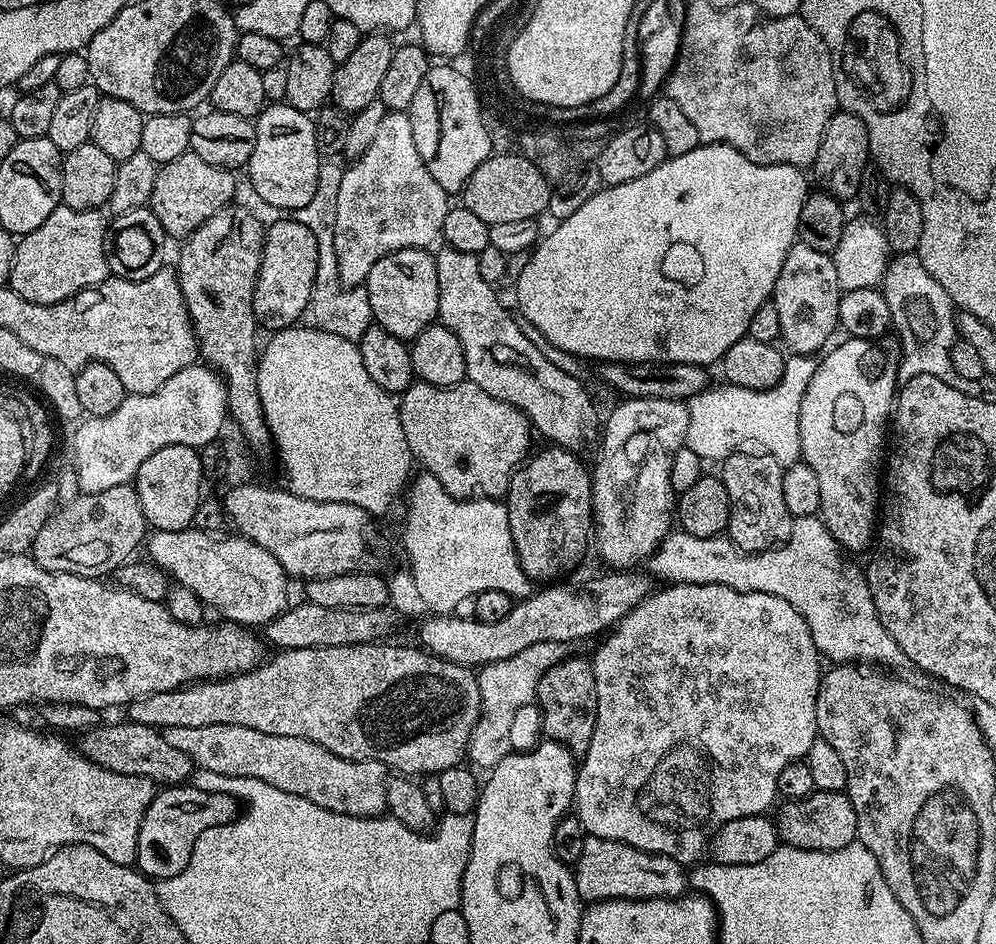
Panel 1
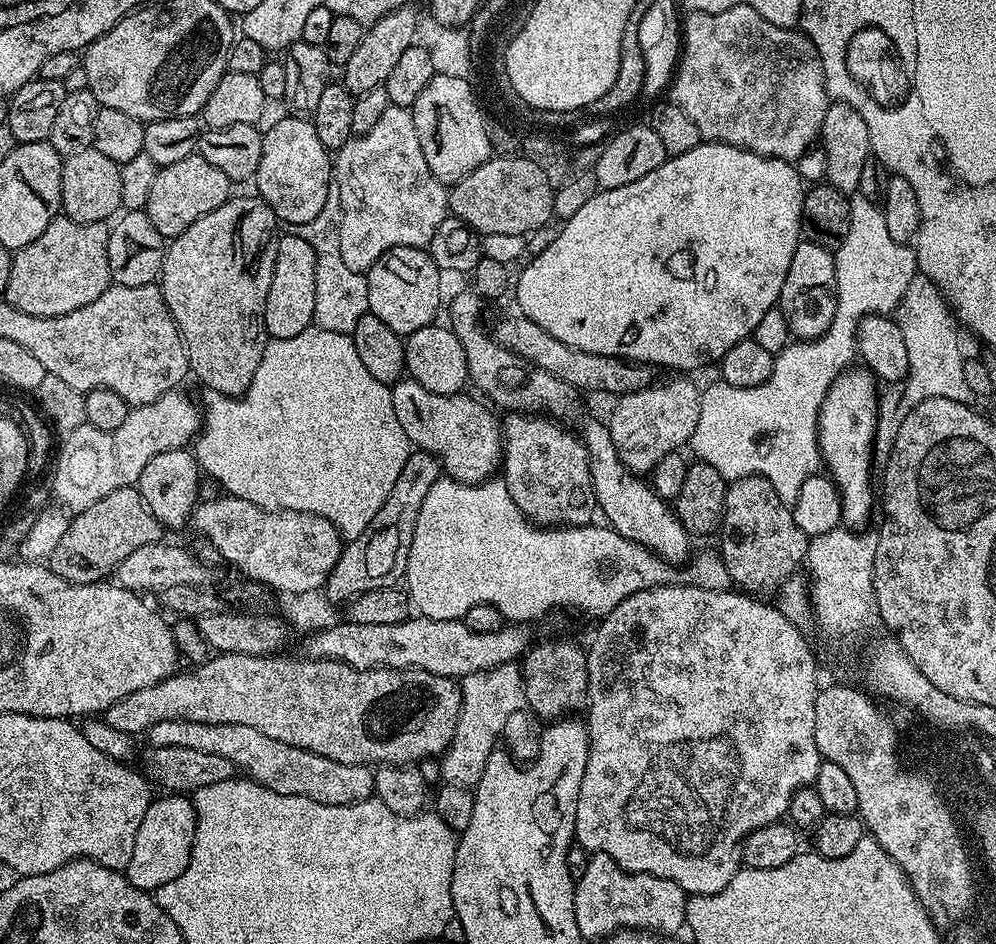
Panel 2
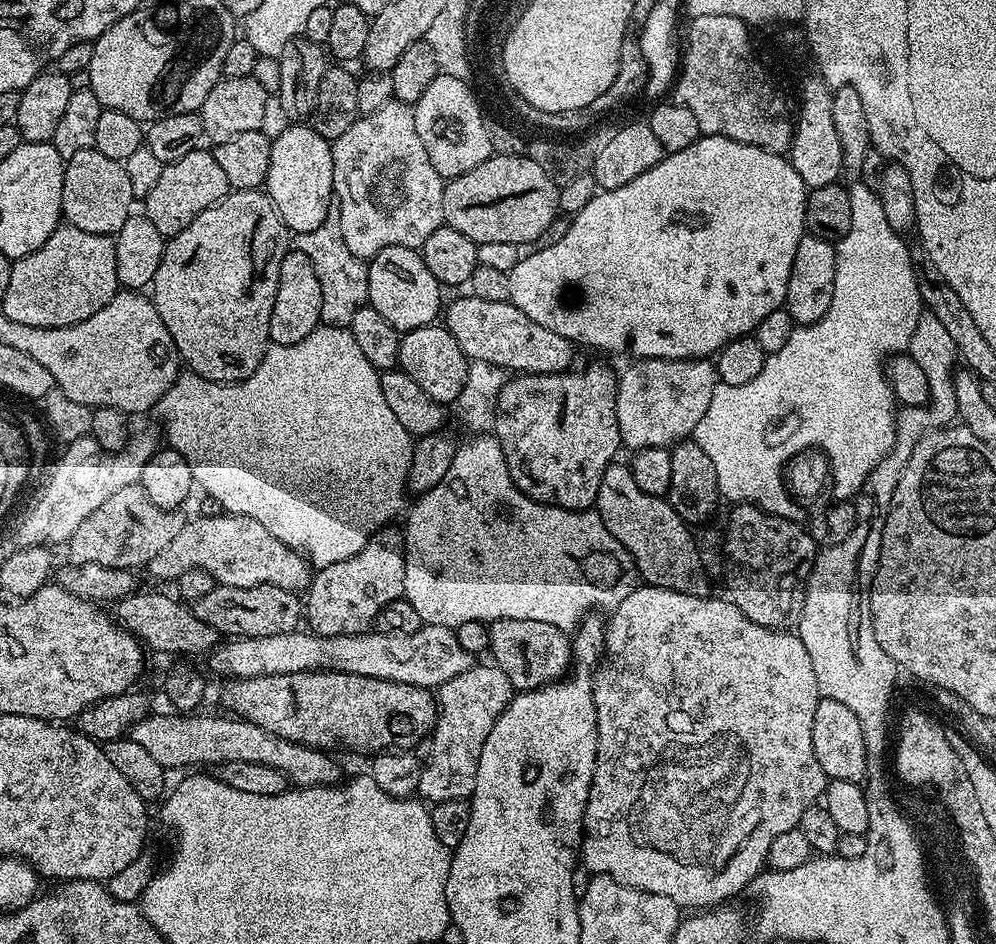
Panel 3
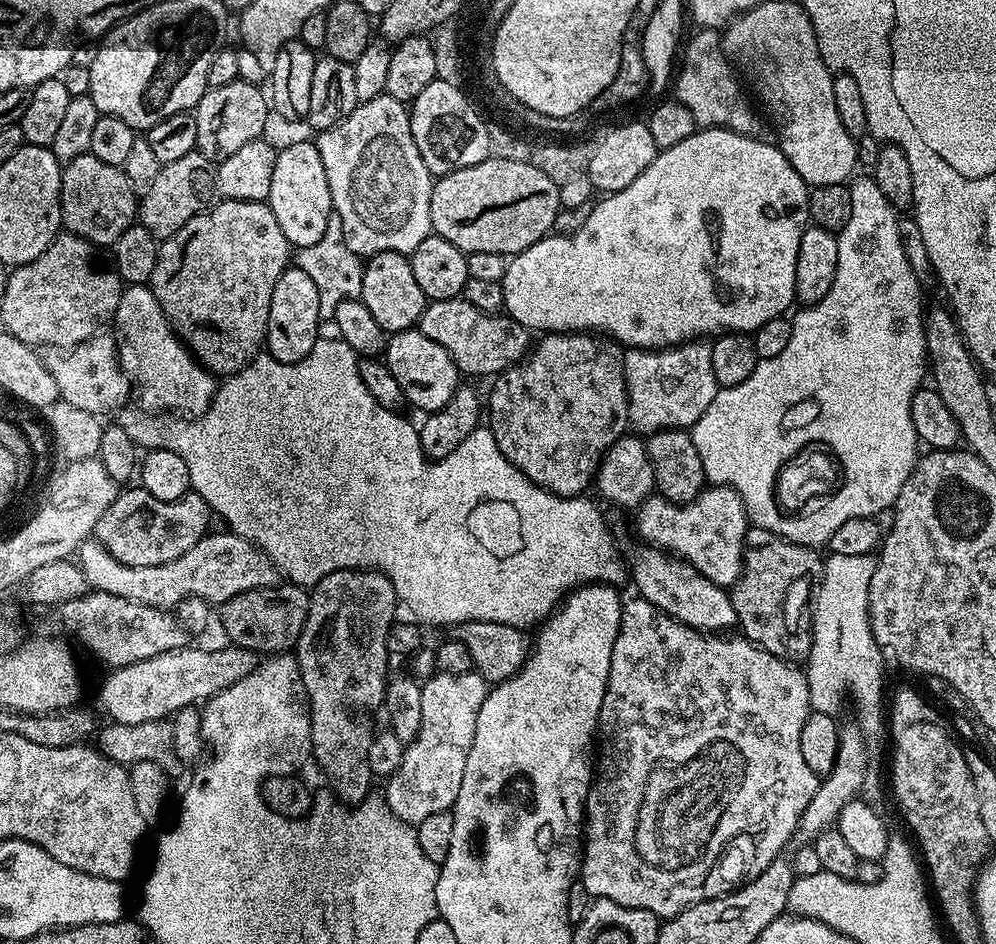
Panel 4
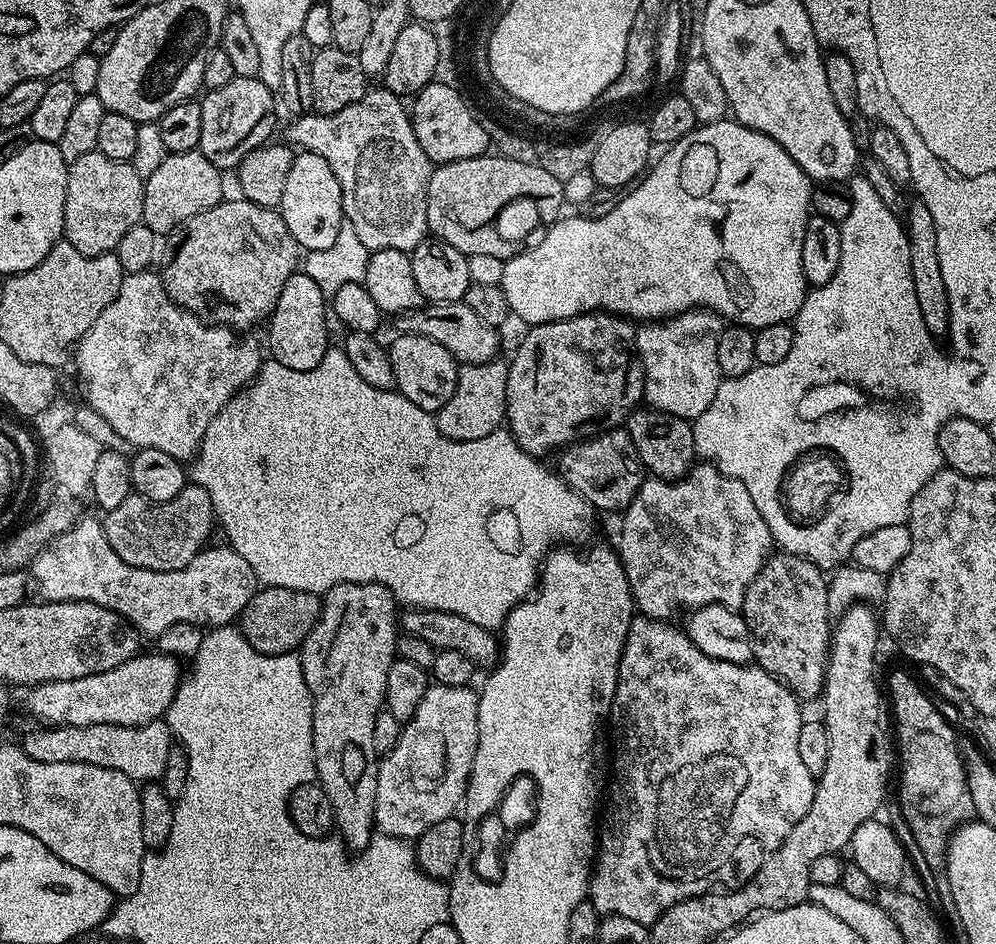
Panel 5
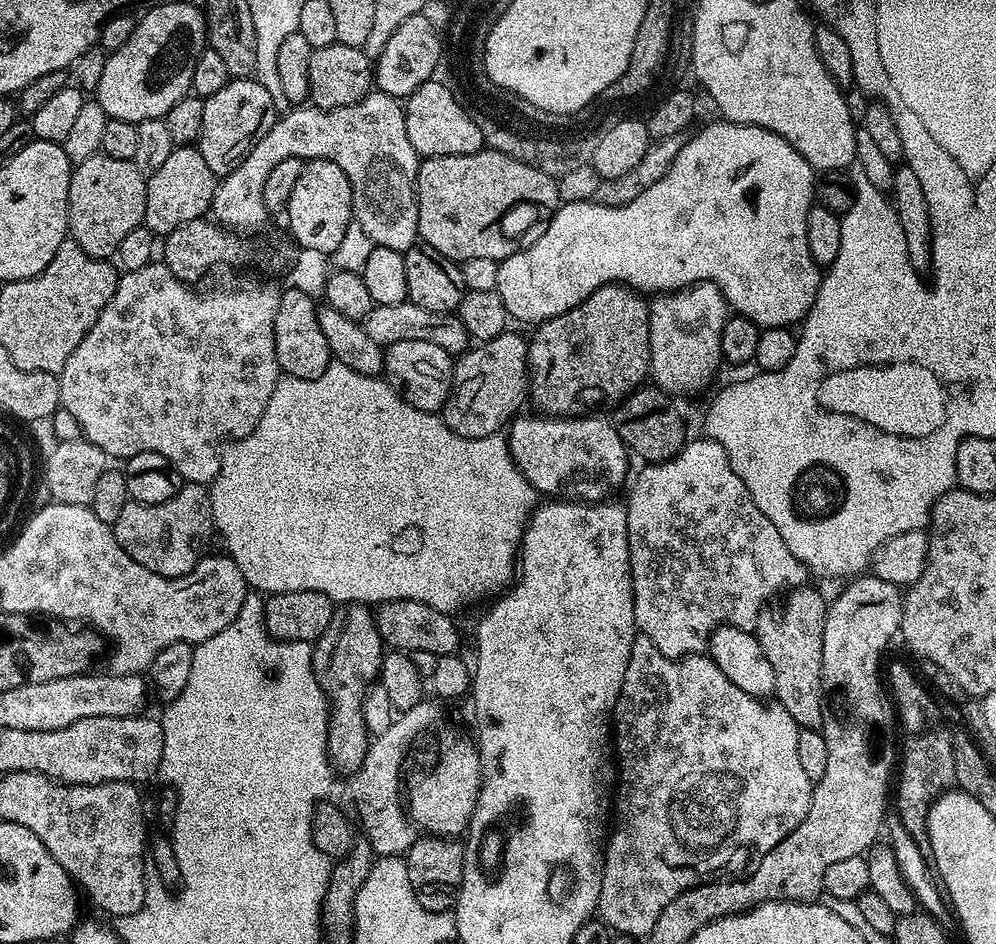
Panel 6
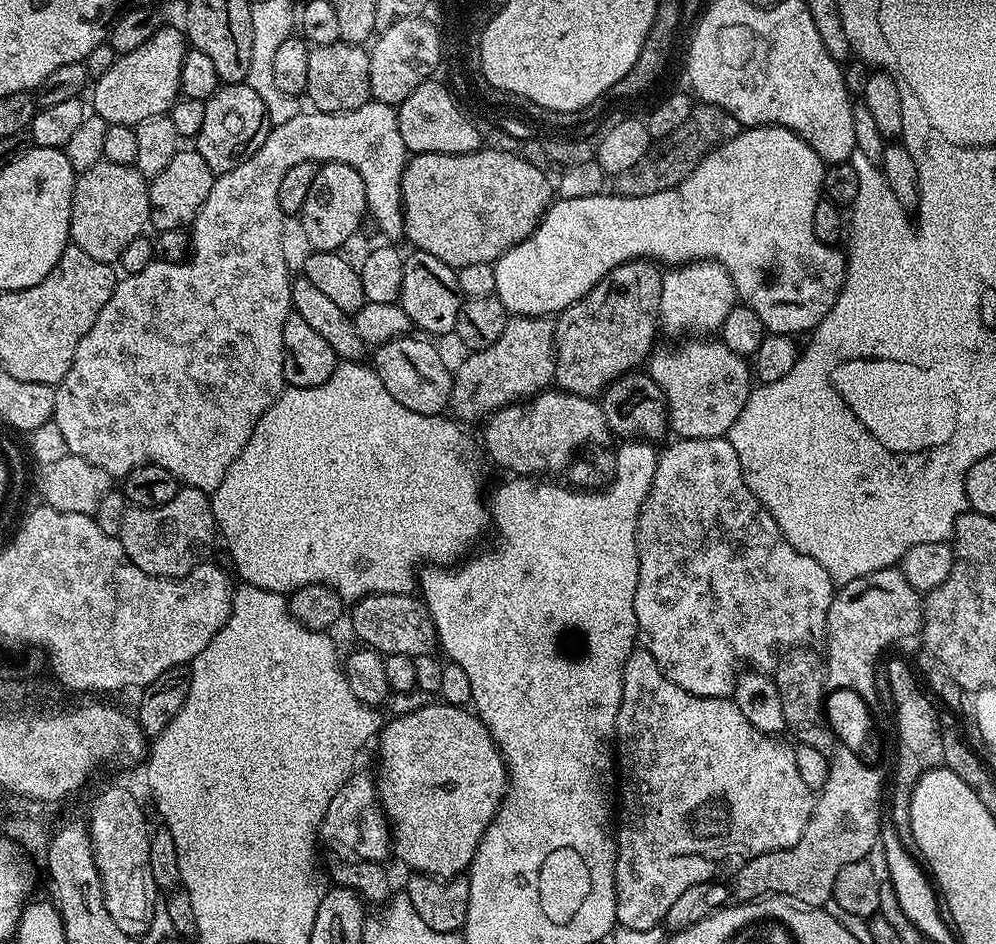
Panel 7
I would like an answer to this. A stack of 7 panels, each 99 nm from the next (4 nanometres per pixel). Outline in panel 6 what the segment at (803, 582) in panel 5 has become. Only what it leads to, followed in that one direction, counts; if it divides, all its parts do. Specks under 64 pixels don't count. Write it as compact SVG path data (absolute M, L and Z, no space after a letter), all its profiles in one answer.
M796 586L787 593L788 601L784 604L784 613L780 620L768 620L757 623L754 628L754 635L762 646L762 654L770 661L770 667L774 670L774 682L776 690L774 693L775 703L780 704L790 718L800 728L819 729L824 723L824 706L826 695L824 683L822 682L822 634L824 616L828 612L829 605L823 600L814 589L809 586Z

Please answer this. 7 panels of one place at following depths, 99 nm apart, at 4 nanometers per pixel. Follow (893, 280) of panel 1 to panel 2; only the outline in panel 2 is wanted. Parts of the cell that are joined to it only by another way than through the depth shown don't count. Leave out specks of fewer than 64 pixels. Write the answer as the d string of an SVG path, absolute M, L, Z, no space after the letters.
M923 274L913 275L906 286L906 294L902 294L902 302L896 308L894 319L906 342L908 374L901 383L885 387L878 396L876 443L872 458L880 466L887 464L894 450L894 438L898 438L898 430L906 414L918 406L918 402L926 398L944 398L971 405L974 400L970 386L966 386L966 377L962 375L966 353L960 349L960 336L956 333L958 320L935 280Z

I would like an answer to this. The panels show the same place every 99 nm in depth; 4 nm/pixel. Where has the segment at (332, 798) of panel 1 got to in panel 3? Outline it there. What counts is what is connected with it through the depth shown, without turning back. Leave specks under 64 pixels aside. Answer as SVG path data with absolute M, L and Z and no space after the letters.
M149 714L144 717L143 720L137 722L130 733L130 737L134 742L138 742L139 745L151 753L151 757L164 767L165 770L172 770L172 768L188 768L184 770L192 770L195 764L209 764L209 766L215 766L217 764L225 764L226 762L258 762L262 766L272 766L274 770L280 770L282 774L288 779L289 785L295 786L297 789L301 788L327 788L329 786L336 786L341 783L342 777L340 777L340 768L331 760L327 751L319 748L308 748L305 744L299 744L298 742L290 742L286 738L278 738L278 734L270 734L270 730L266 730L262 726L258 726L254 722L249 720L242 720L239 718L233 718L231 715L223 714L224 716L200 716L201 714L171 714L172 716L155 716L155 714Z

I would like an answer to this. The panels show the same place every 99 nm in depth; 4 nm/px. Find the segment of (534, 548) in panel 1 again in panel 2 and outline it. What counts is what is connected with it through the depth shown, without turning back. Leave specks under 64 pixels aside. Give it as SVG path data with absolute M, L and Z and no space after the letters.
M512 412L505 416L502 481L518 510L527 521L539 526L591 525L598 509L586 446L579 435L544 414Z

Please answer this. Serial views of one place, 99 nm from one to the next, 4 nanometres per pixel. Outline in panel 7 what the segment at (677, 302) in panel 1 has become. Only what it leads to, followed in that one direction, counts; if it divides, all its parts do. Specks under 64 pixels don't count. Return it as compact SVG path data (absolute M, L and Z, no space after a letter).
M766 124L762 128L745 127L736 136L725 139L701 158L686 179L670 189L662 190L661 193L649 194L646 197L601 194L590 198L557 199L544 213L538 227L526 239L515 244L509 252L502 254L500 259L495 261L496 290L494 294L512 316L543 316L548 318L553 314L563 312L571 304L581 300L603 276L610 274L610 270L614 270L631 260L650 260L661 266L679 266L698 260L714 260L730 274L730 278L736 287L737 297L743 303L748 304L750 310L754 310L754 314L758 314L758 318L762 318L764 327L769 333L811 333L812 329L820 325L822 318L826 318L826 314L830 314L830 310L844 285L846 271L845 253L841 249L839 252L839 247L823 244L814 234L814 206L818 206L818 202L822 198L825 167L824 161L818 158L818 154L814 154L814 150L810 150L810 146L806 142L802 142L802 138L798 138L798 134L794 134L785 128L779 128L776 124Z

